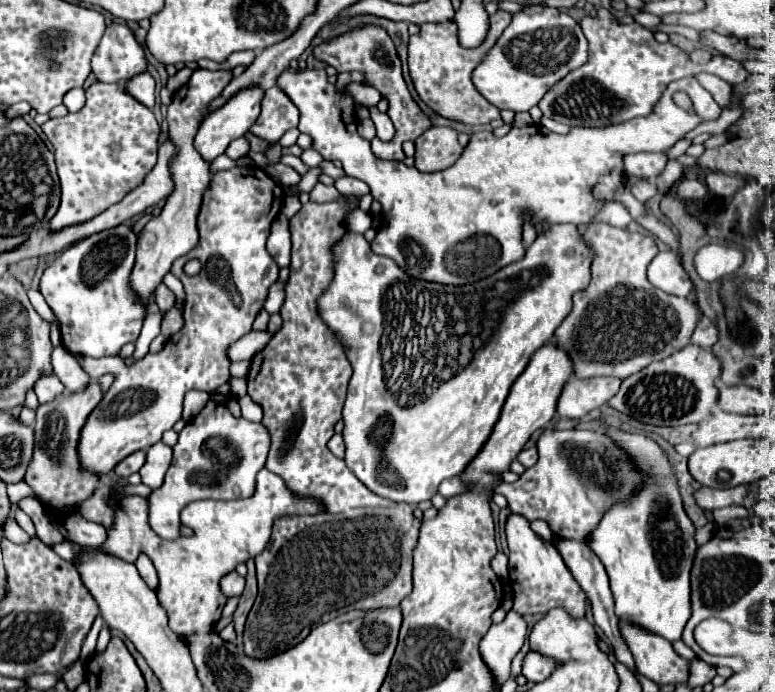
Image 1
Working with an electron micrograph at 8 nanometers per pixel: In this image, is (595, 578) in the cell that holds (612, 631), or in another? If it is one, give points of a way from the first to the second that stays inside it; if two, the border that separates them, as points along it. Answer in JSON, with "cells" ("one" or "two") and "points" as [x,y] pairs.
{"cells":"one","points":[[613,627]]}

